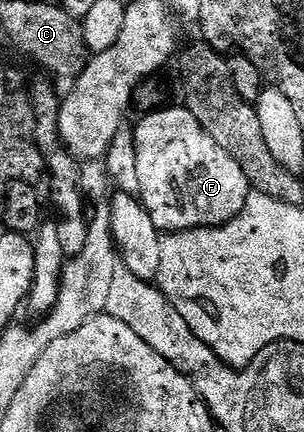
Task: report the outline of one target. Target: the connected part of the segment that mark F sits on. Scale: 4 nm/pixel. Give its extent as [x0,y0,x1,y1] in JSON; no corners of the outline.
[133,107,253,235]

